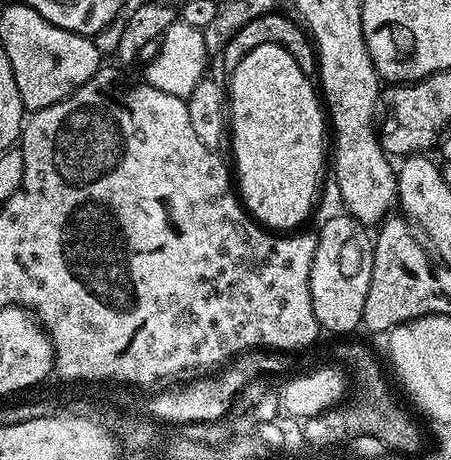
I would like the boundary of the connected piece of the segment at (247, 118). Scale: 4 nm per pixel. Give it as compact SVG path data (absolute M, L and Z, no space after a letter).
M277 44L250 50L230 73L230 80L230 149L236 159L234 180L243 207L255 223L269 230L299 229L303 225L300 223L313 215L322 188L320 175L324 172L326 112L321 97L310 77L302 74L298 62Z

